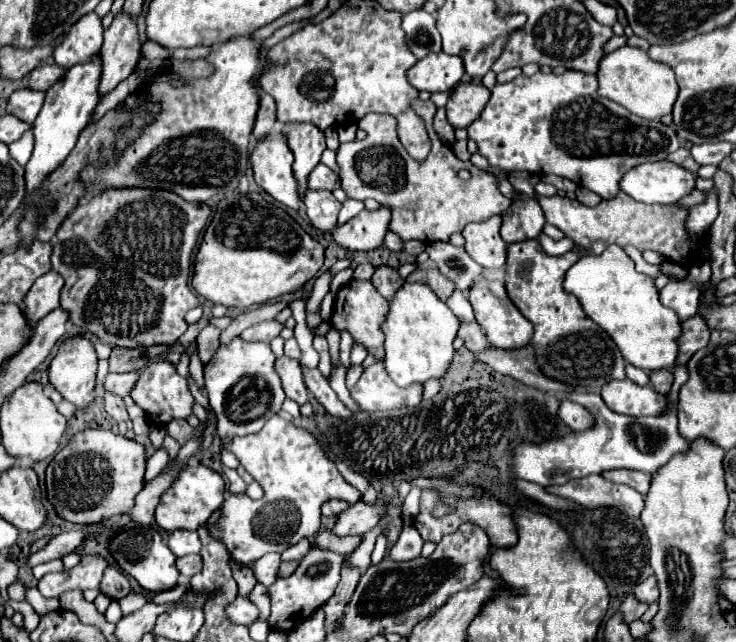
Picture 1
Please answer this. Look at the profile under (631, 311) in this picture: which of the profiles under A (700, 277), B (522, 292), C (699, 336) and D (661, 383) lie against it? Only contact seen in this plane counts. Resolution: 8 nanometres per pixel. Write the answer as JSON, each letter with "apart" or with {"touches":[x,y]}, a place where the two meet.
{"A":{"touches":[668,307]},"B":{"touches":[584,311]},"C":{"touches":[677,345]},"D":{"touches":[660,369]}}

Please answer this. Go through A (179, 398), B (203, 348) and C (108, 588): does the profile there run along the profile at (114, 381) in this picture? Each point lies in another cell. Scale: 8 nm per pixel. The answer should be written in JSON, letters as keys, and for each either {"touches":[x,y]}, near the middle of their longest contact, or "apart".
{"A":{"touches":[134,382]},"B":"apart","C":"apart"}

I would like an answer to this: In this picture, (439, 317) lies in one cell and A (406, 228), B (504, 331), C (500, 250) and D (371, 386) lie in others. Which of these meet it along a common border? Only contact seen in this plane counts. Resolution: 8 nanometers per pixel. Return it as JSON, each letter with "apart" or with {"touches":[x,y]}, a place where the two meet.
{"A":"apart","B":"apart","C":"apart","D":{"touches":[394,381]}}

